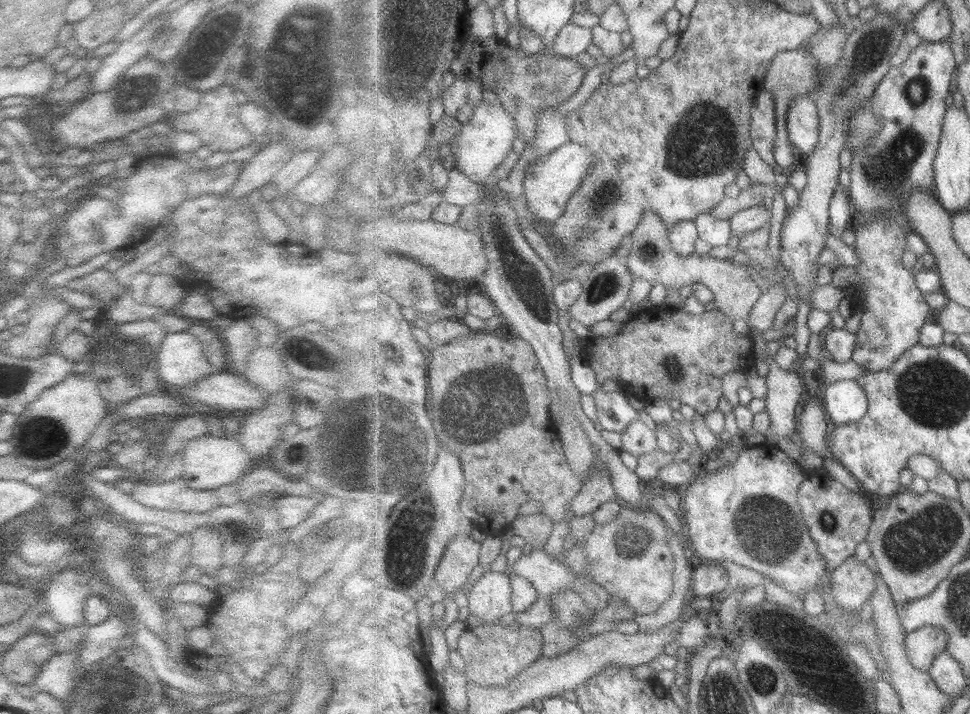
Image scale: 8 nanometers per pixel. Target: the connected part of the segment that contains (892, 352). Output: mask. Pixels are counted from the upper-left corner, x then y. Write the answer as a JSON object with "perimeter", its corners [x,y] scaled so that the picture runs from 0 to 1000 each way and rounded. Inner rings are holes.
{"perimeter":[[[897,308],[894,314],[878,315],[882,325],[884,356],[889,367],[884,373],[887,381],[887,396],[877,401],[878,426],[880,437],[891,434],[886,465],[882,465],[882,478],[878,493],[878,507],[891,513],[896,521],[908,521],[916,518],[933,497],[933,492],[941,489],[948,482],[949,461],[955,455],[954,448],[958,445],[961,429],[958,429],[954,413],[944,396],[944,385],[932,371],[931,361],[936,350],[934,338],[935,326],[939,325],[931,311],[923,308]]]}

